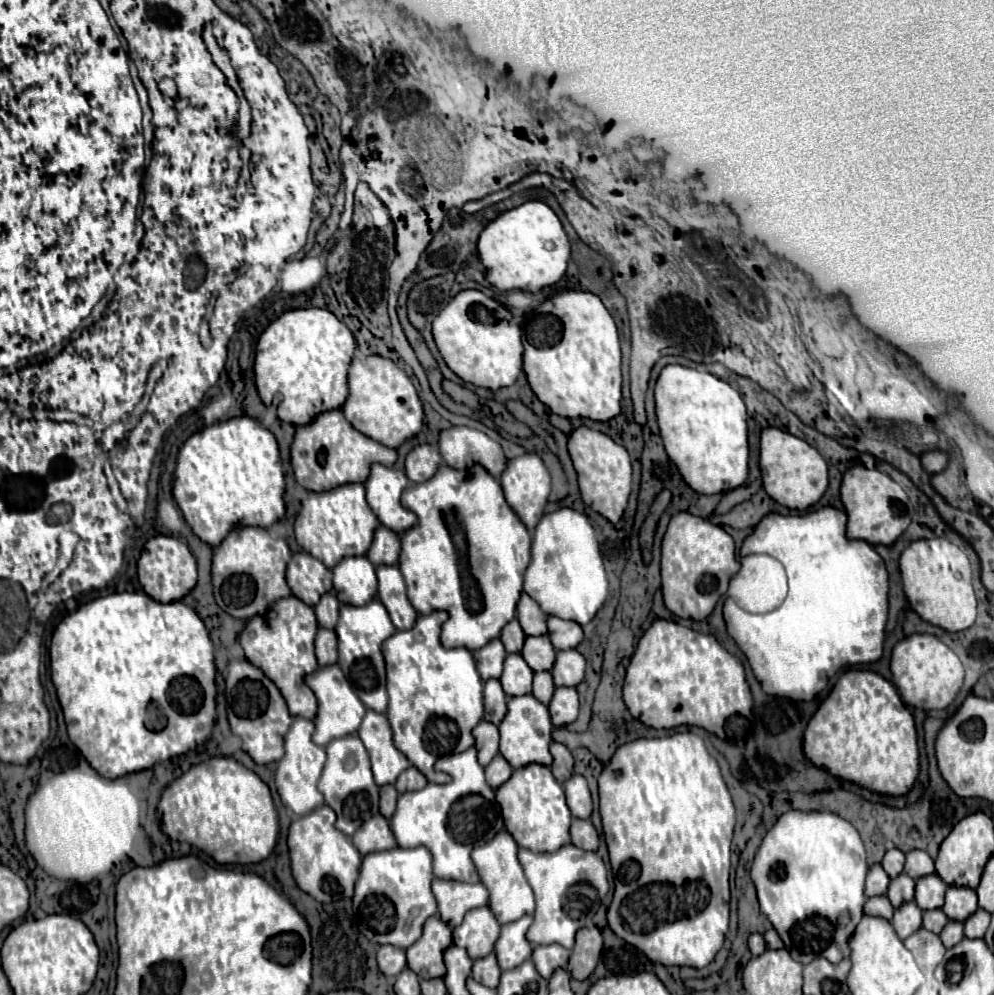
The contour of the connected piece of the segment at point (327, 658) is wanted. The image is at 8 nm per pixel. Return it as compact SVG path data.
M319 629L315 635L315 657L319 667L337 663L337 637L333 629Z

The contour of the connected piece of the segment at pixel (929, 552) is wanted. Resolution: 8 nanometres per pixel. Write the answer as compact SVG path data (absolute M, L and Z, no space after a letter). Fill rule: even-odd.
M943 537L913 541L901 553L899 569L909 605L923 621L951 633L969 629L975 623L977 599L971 585L971 563L957 545Z

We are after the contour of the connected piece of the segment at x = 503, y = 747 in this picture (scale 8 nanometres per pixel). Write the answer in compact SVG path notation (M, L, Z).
M533 695L511 697L507 701L507 715L499 723L499 733L501 733L499 751L513 769L525 767L531 763L551 765L551 753L549 753L551 731L553 731L553 725L549 719L549 711L543 703L539 703Z

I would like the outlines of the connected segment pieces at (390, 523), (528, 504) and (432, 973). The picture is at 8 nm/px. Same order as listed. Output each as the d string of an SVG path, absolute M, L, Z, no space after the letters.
M381 463L371 465L371 475L365 481L365 497L381 525L395 533L403 533L405 529L417 523L417 517L401 505L401 493L409 485L407 475L399 469L385 467Z
M525 453L521 457L513 457L507 461L505 471L499 477L499 483L503 485L503 493L507 497L507 503L511 505L511 509L515 509L515 513L519 513L519 519L527 525L527 529L531 529L531 533L535 531L535 525L539 523L549 491L551 491L551 481L549 481L549 471L545 469L543 461L539 459L539 455L535 453Z
M433 915L423 925L423 935L407 949L407 965L421 979L433 979L445 975L443 951L451 945L451 929Z

